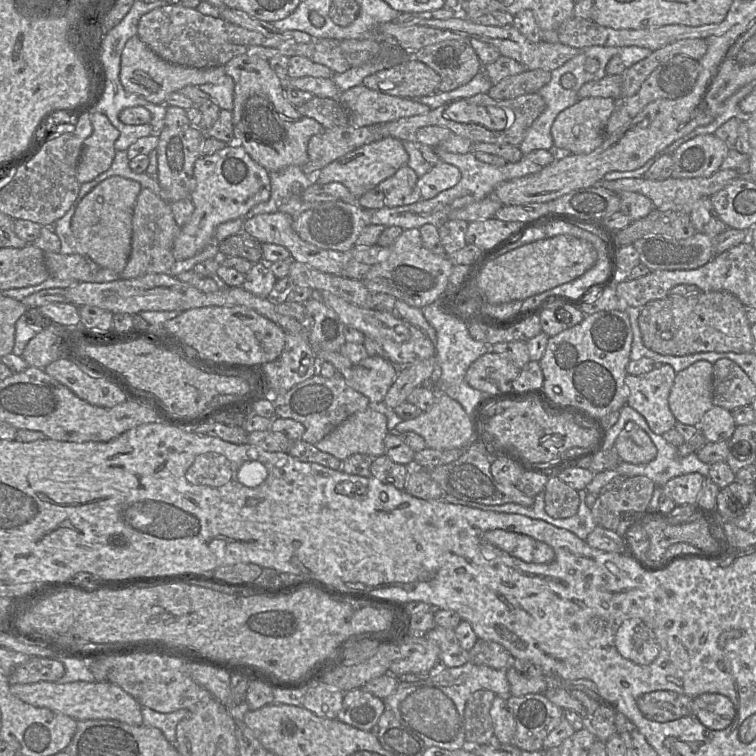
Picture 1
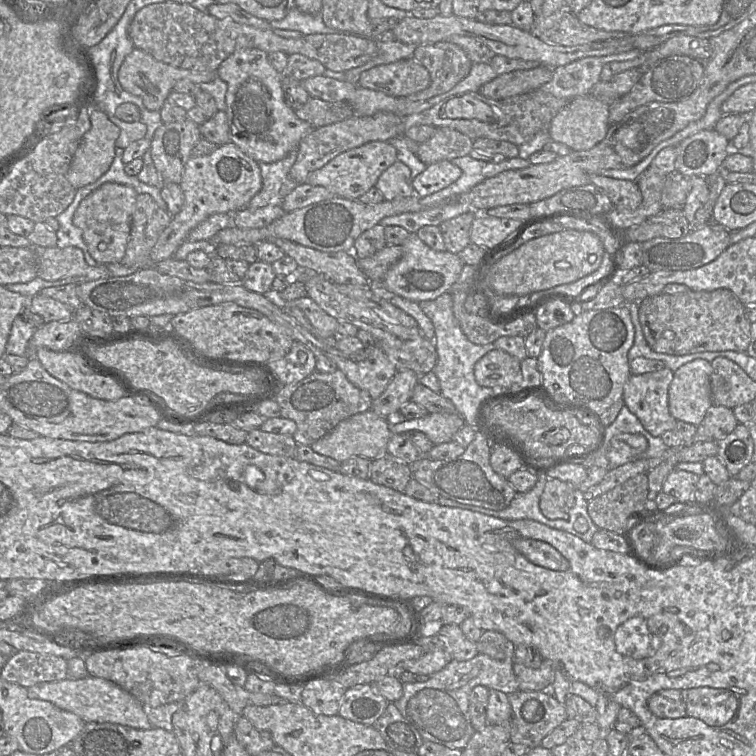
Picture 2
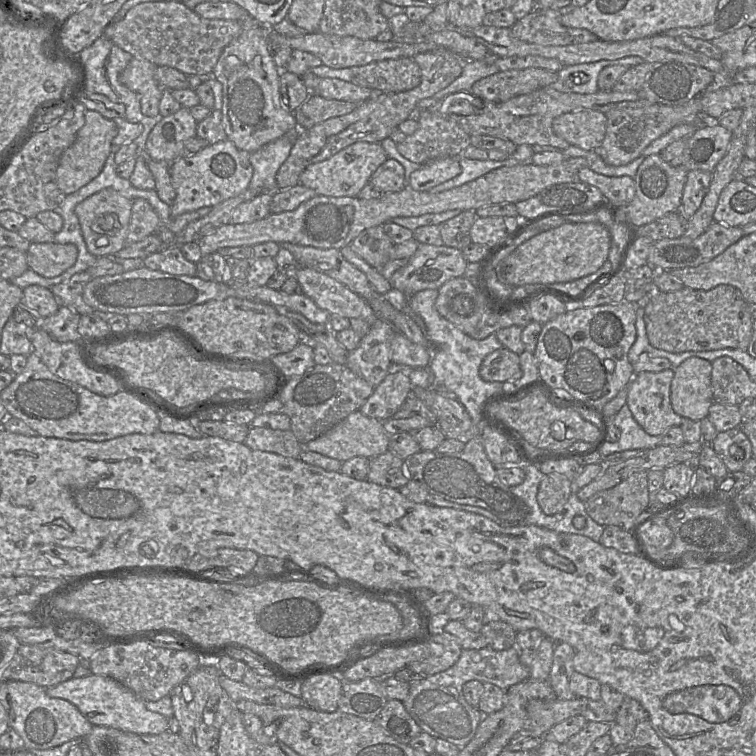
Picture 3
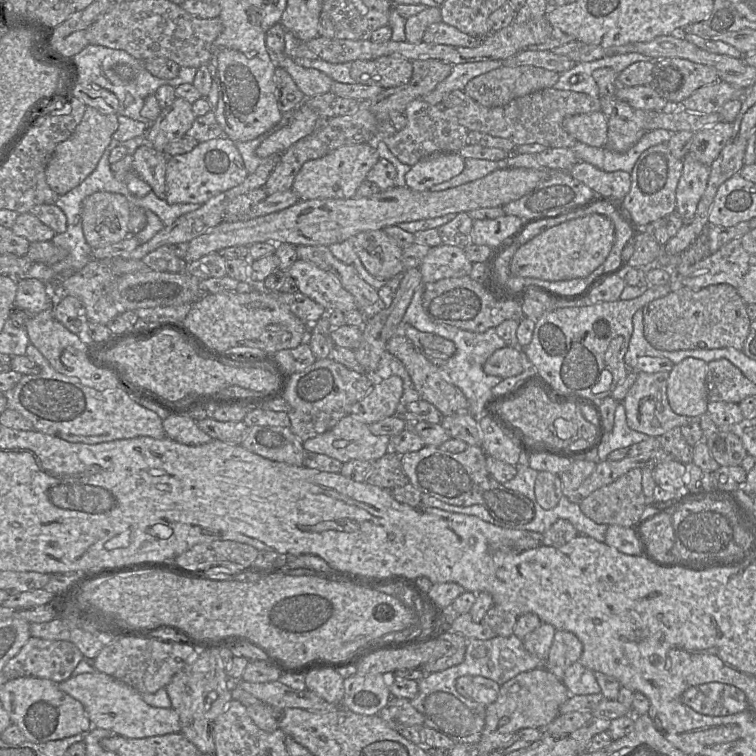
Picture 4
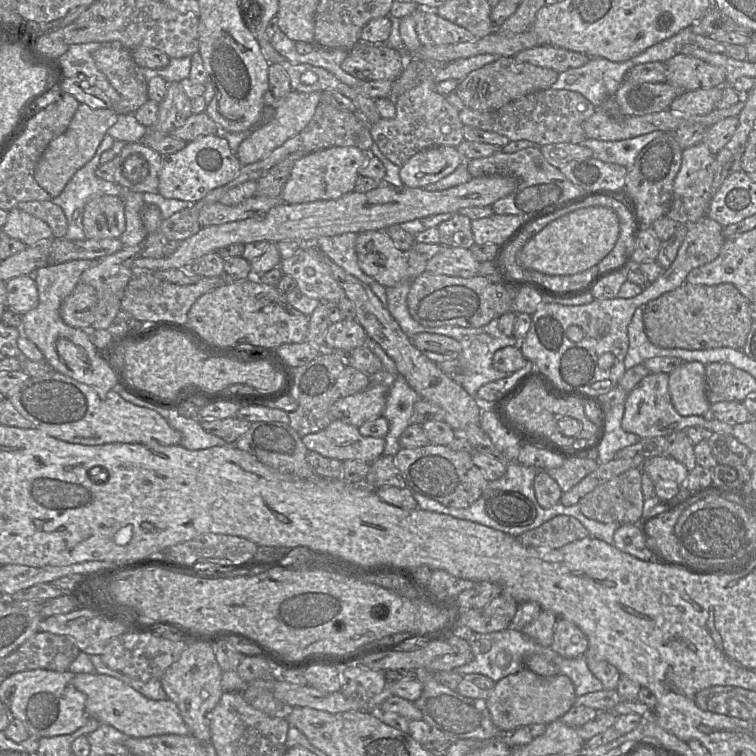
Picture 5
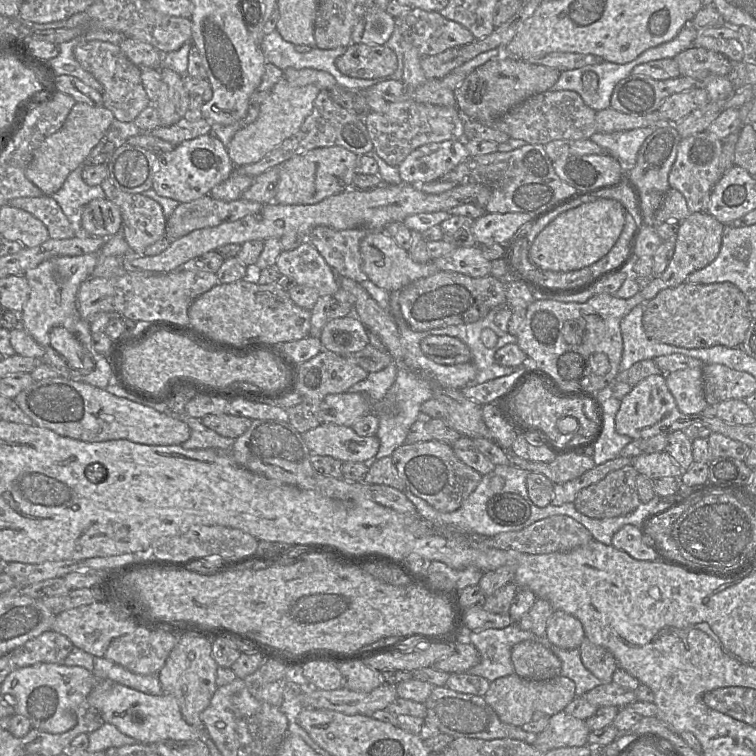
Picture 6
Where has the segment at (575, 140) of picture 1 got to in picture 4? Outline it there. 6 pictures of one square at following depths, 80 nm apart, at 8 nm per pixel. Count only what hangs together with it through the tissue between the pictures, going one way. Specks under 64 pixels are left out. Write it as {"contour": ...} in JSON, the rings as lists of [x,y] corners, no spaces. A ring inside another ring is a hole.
{"contour":[[[602,111],[569,116],[563,121],[564,130],[577,140],[593,147],[605,147],[608,123]]]}

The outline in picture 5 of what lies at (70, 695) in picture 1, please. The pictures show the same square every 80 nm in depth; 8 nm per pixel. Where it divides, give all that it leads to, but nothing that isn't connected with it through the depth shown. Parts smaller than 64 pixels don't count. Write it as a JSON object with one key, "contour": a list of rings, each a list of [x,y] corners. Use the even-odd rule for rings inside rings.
{"contour":[[[94,673],[75,674],[74,687],[86,696],[86,712],[100,724],[107,724],[128,737],[144,738],[164,734],[189,735],[178,706],[167,700],[151,700],[109,675]]]}

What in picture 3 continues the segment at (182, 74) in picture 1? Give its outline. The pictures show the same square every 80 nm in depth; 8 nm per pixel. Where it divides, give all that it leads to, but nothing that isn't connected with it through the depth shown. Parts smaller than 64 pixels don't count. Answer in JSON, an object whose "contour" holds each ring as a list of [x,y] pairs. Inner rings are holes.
{"contour":[[[133,57],[119,75],[120,83],[137,94],[141,112],[148,117],[159,115],[159,102],[163,93],[163,88],[155,78],[157,67],[148,60]]]}

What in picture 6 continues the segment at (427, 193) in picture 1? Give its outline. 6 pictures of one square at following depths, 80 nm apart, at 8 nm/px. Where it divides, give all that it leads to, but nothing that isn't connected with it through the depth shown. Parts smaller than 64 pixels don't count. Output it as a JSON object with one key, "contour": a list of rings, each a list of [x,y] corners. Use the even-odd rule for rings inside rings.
{"contour":[[[446,140],[415,149],[397,168],[403,183],[429,183],[440,179],[468,156],[463,140]]]}

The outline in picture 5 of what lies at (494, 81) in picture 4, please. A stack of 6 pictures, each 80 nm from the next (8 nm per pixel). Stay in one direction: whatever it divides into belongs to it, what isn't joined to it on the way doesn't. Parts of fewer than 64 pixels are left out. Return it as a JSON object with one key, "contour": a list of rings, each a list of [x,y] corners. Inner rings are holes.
{"contour":[[[501,56],[494,62],[479,68],[460,81],[456,94],[472,110],[495,111],[528,94],[551,88],[559,73],[553,69],[530,63],[519,63],[513,57]]]}

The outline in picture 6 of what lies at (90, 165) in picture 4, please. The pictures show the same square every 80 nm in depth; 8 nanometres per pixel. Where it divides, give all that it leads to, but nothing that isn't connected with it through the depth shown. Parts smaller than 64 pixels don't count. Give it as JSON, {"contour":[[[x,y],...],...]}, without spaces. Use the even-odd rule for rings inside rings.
{"contour":[[[76,102],[63,126],[35,150],[26,169],[26,178],[44,195],[51,196],[57,192],[68,175],[86,160],[90,151],[105,137],[114,119],[113,113],[104,106]]]}

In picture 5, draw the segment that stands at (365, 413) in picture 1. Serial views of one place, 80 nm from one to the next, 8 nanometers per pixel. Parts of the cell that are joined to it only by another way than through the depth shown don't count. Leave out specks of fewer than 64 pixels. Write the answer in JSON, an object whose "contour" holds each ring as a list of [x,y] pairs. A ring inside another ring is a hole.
{"contour":[[[333,420],[325,429],[305,435],[302,441],[309,451],[314,451],[327,458],[340,461],[358,460],[372,463],[382,456],[385,438],[366,437],[359,433],[358,427],[341,420]]]}

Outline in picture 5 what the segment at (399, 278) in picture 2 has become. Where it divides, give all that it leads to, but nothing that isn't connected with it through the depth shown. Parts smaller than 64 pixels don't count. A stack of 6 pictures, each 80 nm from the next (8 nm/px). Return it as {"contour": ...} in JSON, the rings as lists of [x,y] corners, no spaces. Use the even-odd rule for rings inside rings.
{"contour":[[[443,247],[438,254],[427,260],[426,270],[434,274],[468,278],[478,275],[479,266],[480,262],[470,249]]]}

